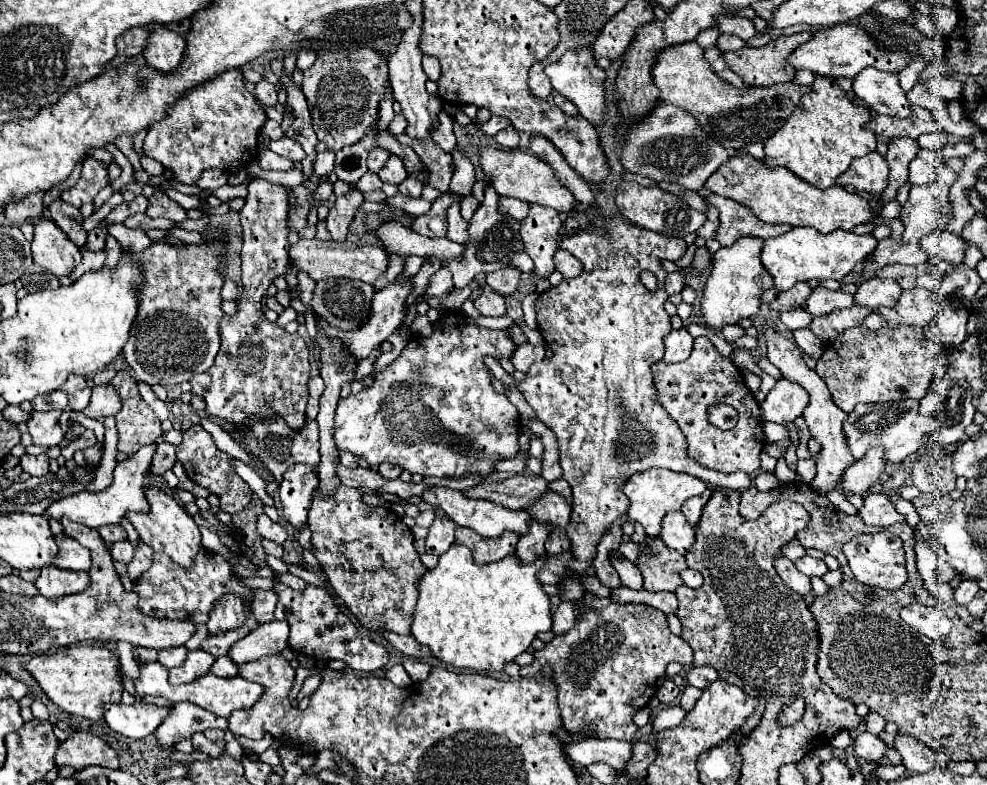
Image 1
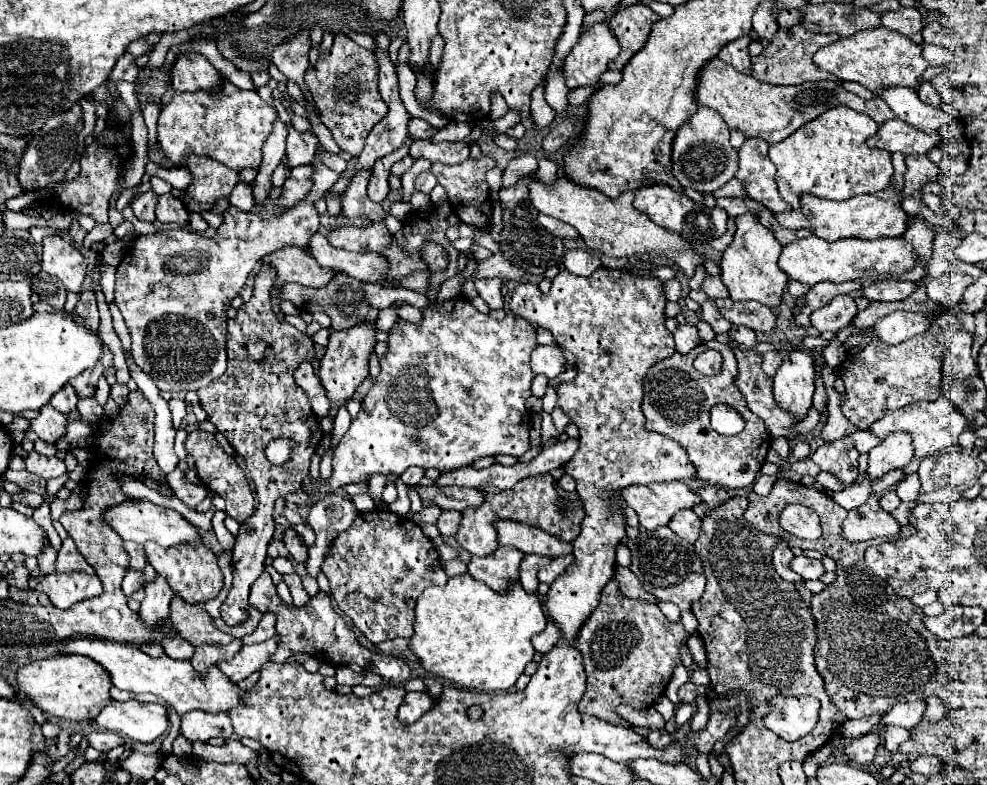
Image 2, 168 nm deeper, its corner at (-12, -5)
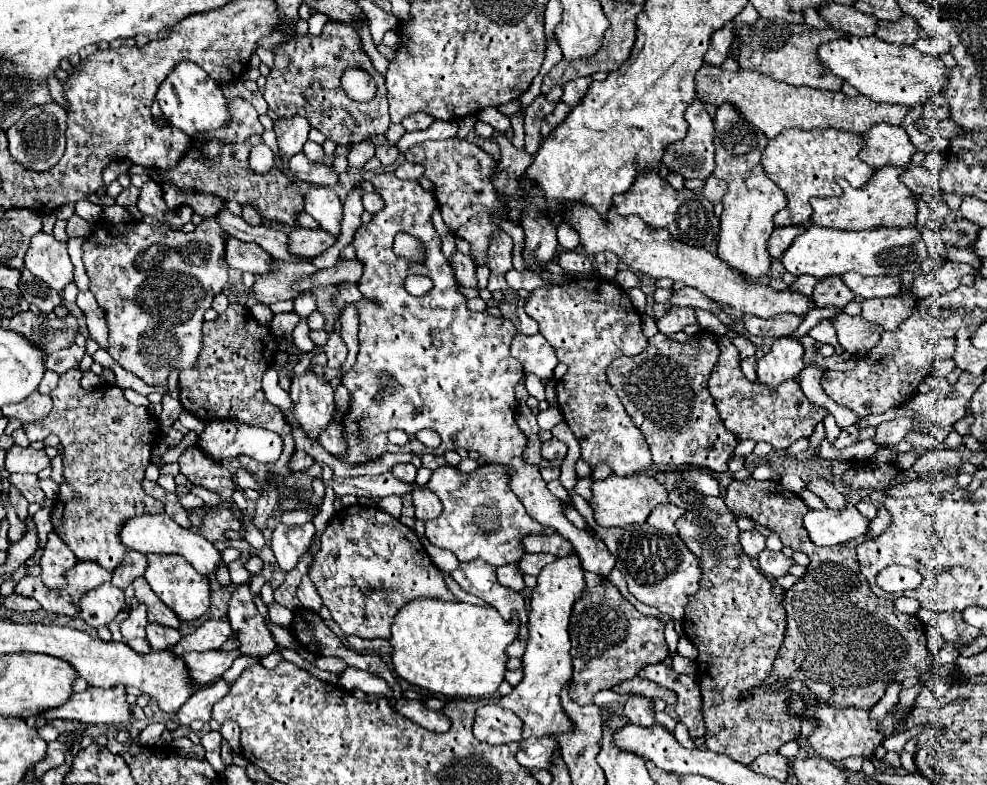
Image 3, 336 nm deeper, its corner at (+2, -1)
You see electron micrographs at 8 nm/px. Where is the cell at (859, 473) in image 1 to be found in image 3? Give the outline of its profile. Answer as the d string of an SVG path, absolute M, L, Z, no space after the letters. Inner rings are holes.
M894 418L878 426L874 442L878 446L896 446L912 430L912 418Z

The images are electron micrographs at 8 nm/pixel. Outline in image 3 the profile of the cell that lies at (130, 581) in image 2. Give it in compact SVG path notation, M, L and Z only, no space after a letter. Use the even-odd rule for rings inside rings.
M110 582L86 594L80 602L80 614L84 622L92 628L100 628L108 624L122 608L124 608L124 592L110 586Z

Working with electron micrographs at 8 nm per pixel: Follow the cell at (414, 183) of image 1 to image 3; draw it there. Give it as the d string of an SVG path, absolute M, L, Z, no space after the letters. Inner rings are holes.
M402 162L396 168L396 176L402 180L418 180L424 174L424 166L422 164L412 164L412 162Z

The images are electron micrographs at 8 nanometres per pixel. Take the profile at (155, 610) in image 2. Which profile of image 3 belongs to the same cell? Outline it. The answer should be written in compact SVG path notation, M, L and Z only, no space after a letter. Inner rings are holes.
M142 606L132 608L130 616L120 624L124 642L128 642L128 640L132 640L132 638L146 638L146 632L144 632L146 624L148 624L146 610L142 610Z

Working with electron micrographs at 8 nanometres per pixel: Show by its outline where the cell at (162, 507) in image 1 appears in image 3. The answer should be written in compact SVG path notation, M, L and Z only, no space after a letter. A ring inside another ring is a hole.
M148 554L148 570L144 574L146 582L150 584L150 588L154 590L154 594L186 624L196 622L198 618L202 618L208 608L210 608L210 580L202 578L194 566L190 566L190 562L186 562L184 558L178 556L170 556L170 558L162 558L162 554Z

